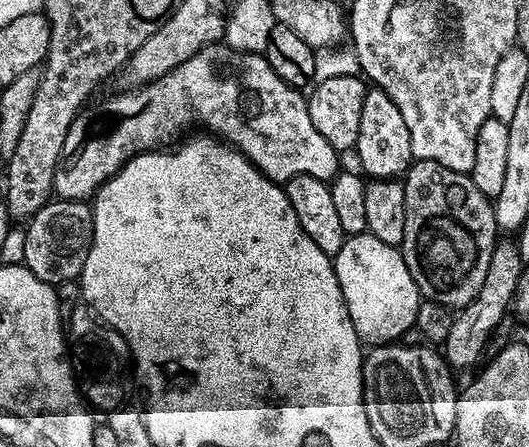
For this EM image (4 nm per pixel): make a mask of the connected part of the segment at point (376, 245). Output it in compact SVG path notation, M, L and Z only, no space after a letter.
M370 233L352 234L340 248L338 254L333 255L336 280L340 280L340 292L344 292L344 300L348 308L348 316L356 328L358 337L363 343L371 347L385 346L397 343L414 326L420 295L416 284L412 280L412 272L408 272L408 264L404 264L402 251L399 247L384 244L384 240L376 240Z

